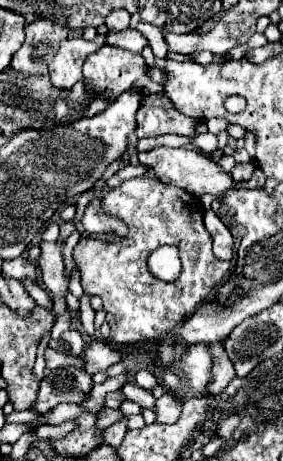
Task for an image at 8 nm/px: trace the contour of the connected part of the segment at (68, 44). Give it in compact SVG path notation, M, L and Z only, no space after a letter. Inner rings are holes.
M98 34L93 42L87 42L83 38L63 40L59 46L59 52L49 62L49 76L51 76L53 86L73 88L73 84L77 84L83 78L81 66L85 62L85 58L91 52L97 52L104 45L105 36L101 36L101 34Z

